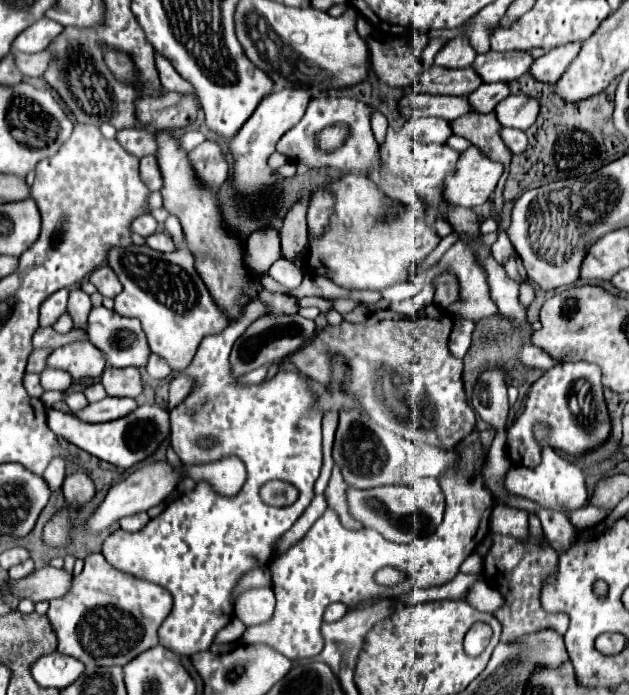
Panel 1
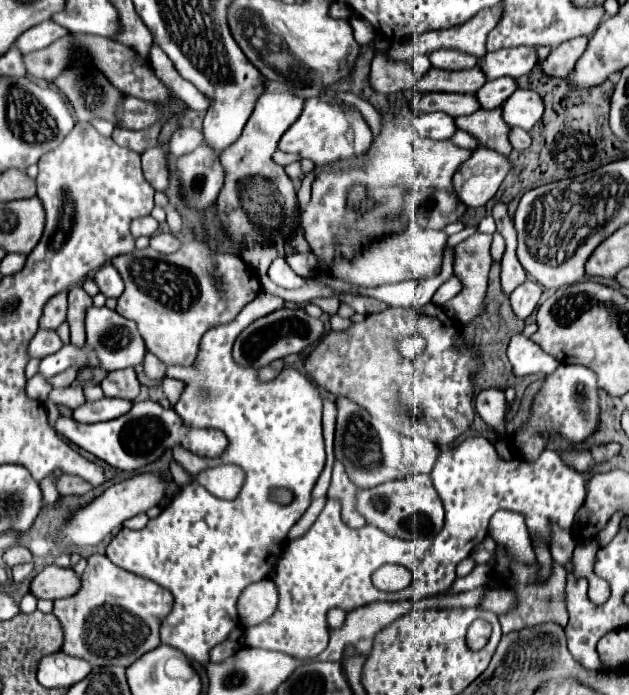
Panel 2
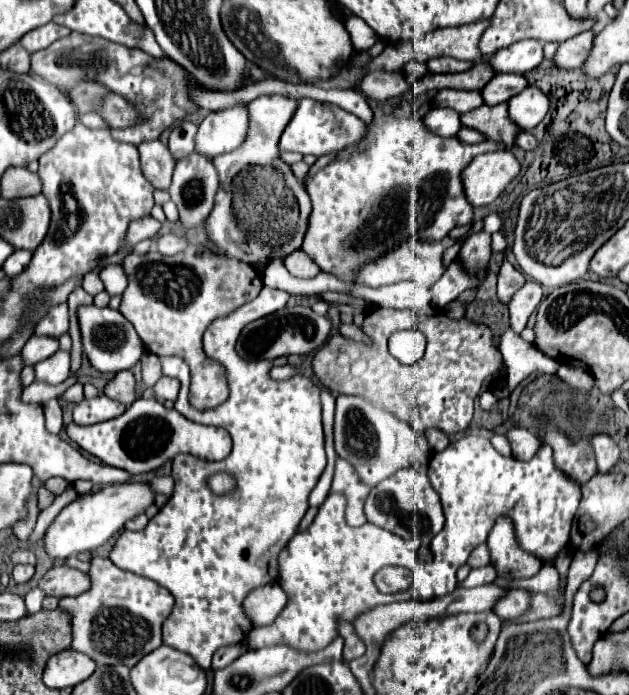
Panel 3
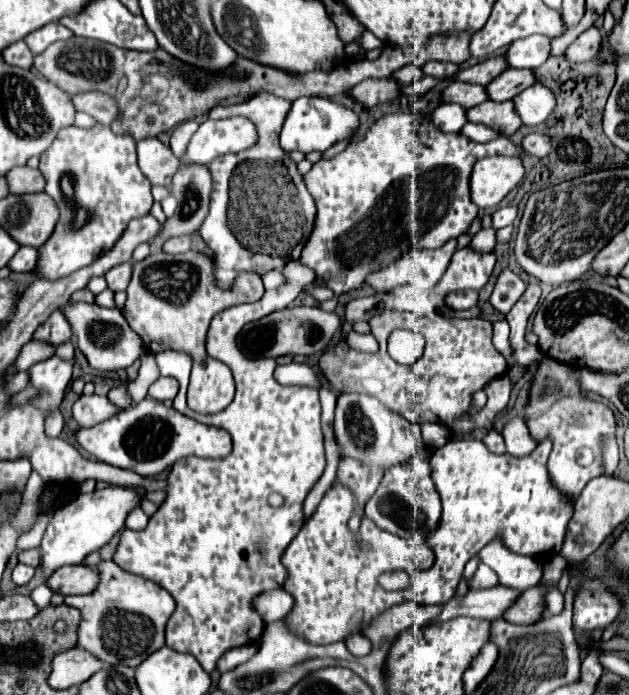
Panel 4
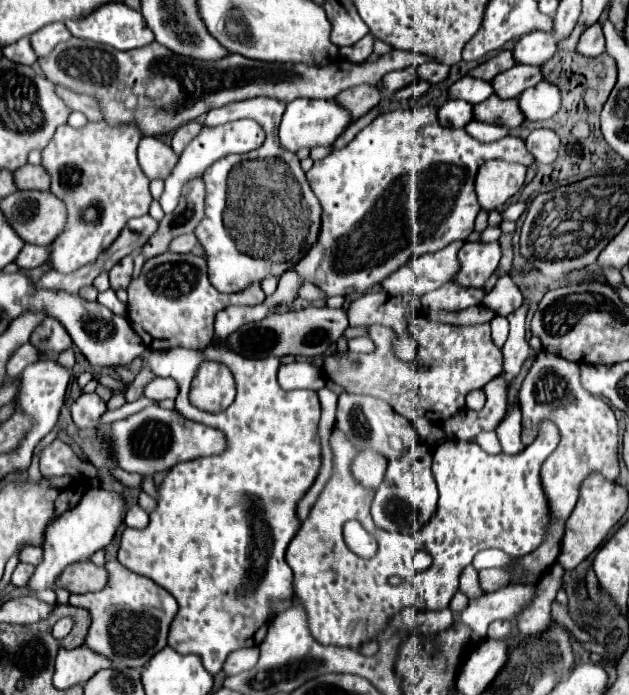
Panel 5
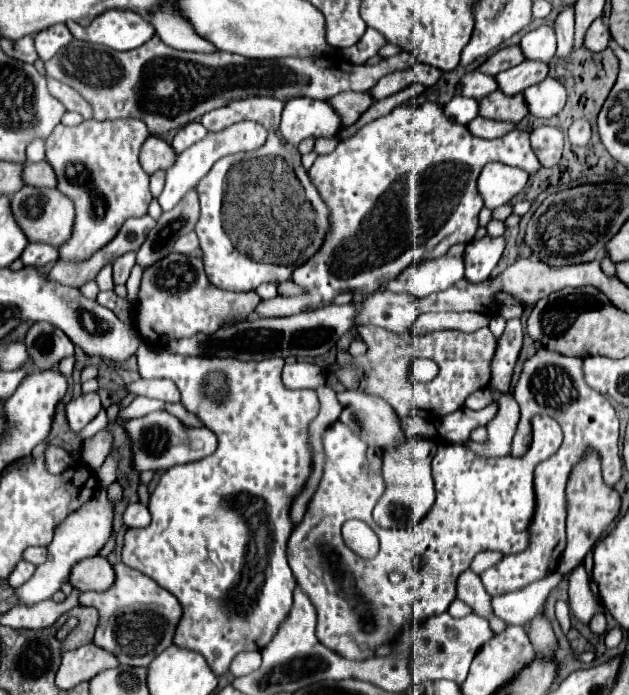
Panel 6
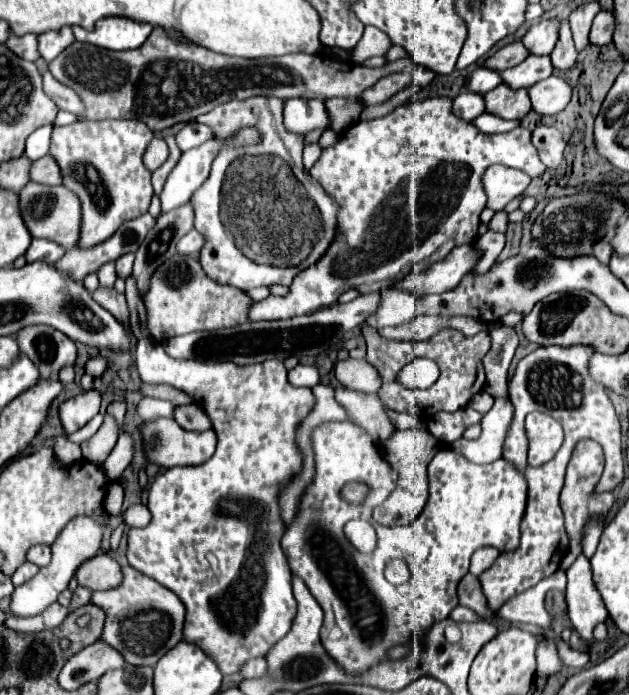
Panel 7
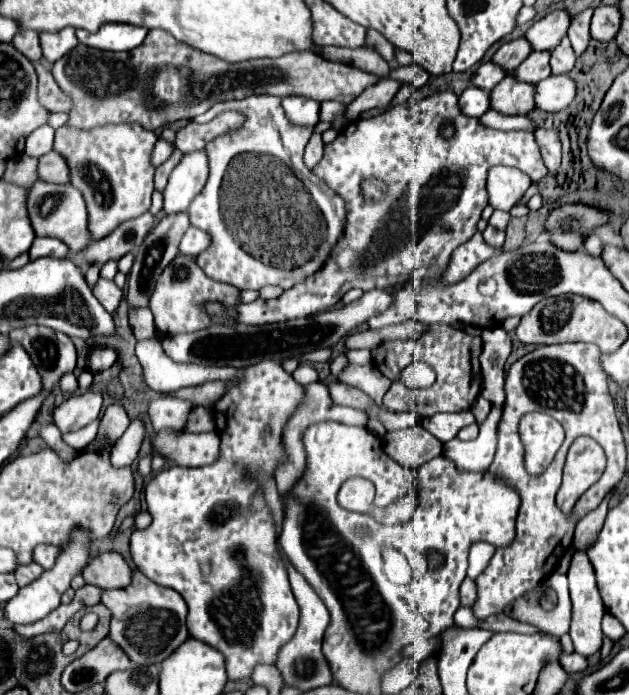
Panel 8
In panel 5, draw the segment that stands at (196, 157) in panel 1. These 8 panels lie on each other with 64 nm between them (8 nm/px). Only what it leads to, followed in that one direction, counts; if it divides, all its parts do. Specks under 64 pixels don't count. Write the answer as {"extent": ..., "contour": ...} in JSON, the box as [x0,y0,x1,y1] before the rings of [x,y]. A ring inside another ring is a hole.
{"extent":[142,176,206,258],"contour":[[[202,176],[188,180],[182,186],[182,194],[180,194],[180,202],[178,202],[176,210],[172,214],[164,216],[164,220],[160,222],[154,236],[142,248],[144,256],[152,258],[158,254],[164,254],[168,250],[168,244],[172,242],[172,238],[194,232],[194,228],[204,218],[204,198],[206,198],[206,190],[204,190]]]}

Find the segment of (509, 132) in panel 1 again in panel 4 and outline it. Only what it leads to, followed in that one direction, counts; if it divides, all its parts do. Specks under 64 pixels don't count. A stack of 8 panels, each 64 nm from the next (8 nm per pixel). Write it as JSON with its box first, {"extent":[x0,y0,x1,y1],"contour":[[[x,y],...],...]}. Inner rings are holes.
{"extent":[522,132,550,158],"contour":[[[532,132],[532,134],[524,136],[522,148],[524,148],[528,154],[534,154],[534,156],[540,156],[540,158],[542,158],[542,156],[548,154],[548,148],[550,148],[548,136],[538,134],[538,132]]]}

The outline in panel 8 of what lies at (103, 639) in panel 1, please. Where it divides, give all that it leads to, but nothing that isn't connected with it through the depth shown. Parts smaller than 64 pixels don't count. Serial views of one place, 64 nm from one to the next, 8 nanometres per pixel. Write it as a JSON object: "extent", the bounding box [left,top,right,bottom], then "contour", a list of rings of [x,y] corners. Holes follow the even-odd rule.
{"extent":[100,570,188,664],"contour":[[[132,570],[132,582],[120,590],[104,590],[100,602],[112,612],[108,638],[114,640],[134,664],[160,664],[188,640],[186,602],[176,590],[158,586],[140,570]]]}

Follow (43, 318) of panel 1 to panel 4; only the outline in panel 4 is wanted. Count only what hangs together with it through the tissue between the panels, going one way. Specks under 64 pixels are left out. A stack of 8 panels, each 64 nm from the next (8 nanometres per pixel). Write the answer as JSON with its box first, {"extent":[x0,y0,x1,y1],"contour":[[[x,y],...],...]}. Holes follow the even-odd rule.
{"extent":[34,308,72,346],"contour":[[[60,308],[54,310],[52,316],[48,316],[48,320],[44,324],[40,324],[38,330],[34,332],[34,340],[44,340],[44,342],[50,342],[54,346],[58,346],[70,338],[72,338],[70,324]]]}

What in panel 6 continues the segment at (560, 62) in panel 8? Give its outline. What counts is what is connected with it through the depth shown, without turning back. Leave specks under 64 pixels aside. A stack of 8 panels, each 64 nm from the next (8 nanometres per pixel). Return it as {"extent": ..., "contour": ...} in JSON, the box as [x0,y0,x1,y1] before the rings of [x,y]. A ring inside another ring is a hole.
{"extent":[554,4,574,58],"contour":[[[574,4],[566,6],[554,20],[554,30],[558,36],[558,52],[556,56],[566,58],[572,52],[572,40],[574,40]]]}

